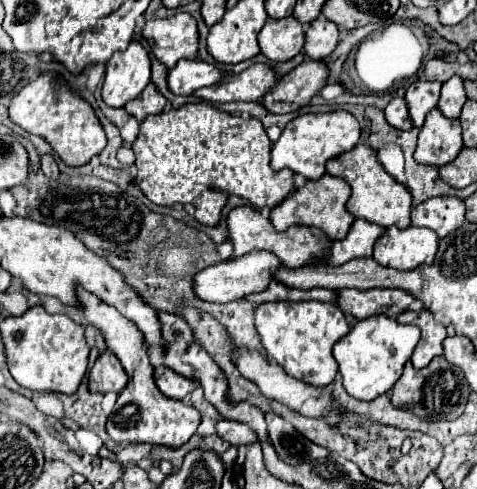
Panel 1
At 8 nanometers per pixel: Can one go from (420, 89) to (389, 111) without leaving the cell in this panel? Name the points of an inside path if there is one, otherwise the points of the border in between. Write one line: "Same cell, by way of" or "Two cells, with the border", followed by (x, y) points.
Two cells, with the border (404, 97), (408, 105), (410, 118), (412, 119), (412, 122), (415, 126), (415, 130)

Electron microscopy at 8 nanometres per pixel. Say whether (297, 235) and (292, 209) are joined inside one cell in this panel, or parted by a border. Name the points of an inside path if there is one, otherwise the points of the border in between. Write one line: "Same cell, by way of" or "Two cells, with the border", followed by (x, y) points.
Two cells, with the border (266, 214), (272, 226), (279, 231), (287, 230), (293, 225), (309, 226), (322, 230), (331, 241)

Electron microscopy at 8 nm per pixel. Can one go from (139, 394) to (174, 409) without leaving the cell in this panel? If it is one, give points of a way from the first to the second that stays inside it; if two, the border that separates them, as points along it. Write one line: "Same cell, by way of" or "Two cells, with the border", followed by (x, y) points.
Same cell, by way of (157, 405)

